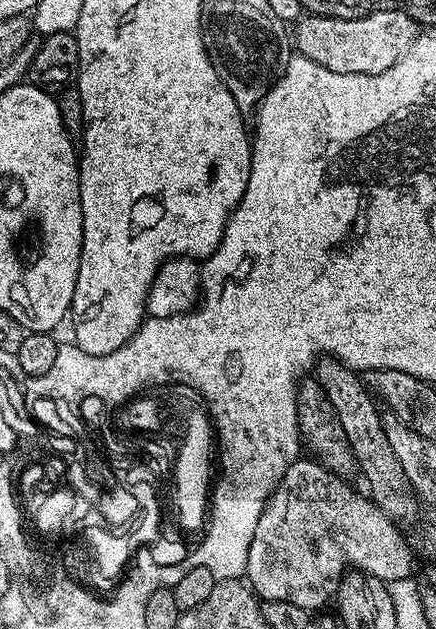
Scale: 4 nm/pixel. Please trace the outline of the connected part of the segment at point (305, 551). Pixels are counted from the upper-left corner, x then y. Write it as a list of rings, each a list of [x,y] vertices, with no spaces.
[[[301,457],[286,469],[286,473],[281,477],[280,484],[272,491],[272,496],[268,498],[264,505],[262,517],[258,517],[258,529],[254,529],[254,537],[250,541],[250,553],[248,554],[248,570],[246,572],[247,582],[250,584],[253,592],[261,600],[270,601],[290,601],[290,605],[298,605],[306,608],[310,613],[315,612],[315,607],[324,607],[333,602],[336,594],[336,587],[340,584],[340,579],[349,569],[365,571],[367,575],[378,577],[382,582],[392,584],[399,579],[409,578],[412,572],[412,547],[406,540],[400,536],[401,528],[393,521],[388,514],[378,504],[373,503],[367,494],[359,495],[356,491],[351,491],[347,487],[345,480],[339,475],[332,474],[319,463],[315,458]]]

